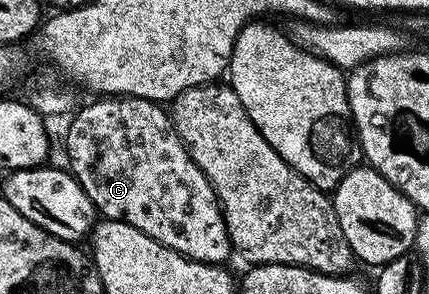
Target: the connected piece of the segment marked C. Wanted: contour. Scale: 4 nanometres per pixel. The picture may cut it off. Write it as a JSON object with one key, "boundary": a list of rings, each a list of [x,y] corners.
{"boundary":[[[107,95],[83,105],[75,110],[73,121],[68,125],[68,138],[64,141],[68,148],[66,165],[92,200],[97,214],[109,221],[128,223],[190,260],[223,266],[227,257],[233,256],[234,250],[220,202],[206,175],[188,153],[184,140],[176,134],[169,110],[163,104],[141,97]]]}

